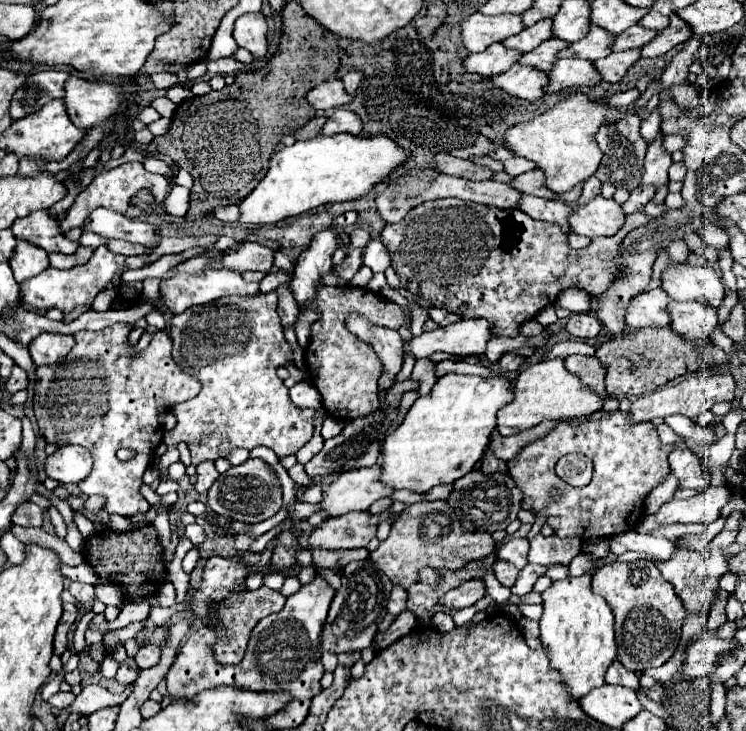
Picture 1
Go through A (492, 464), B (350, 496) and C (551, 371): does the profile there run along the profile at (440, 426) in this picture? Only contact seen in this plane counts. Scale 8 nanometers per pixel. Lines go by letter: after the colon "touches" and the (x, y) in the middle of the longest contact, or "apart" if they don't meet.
A: touches (483, 452)
B: touches (381, 481)
C: touches (503, 406)

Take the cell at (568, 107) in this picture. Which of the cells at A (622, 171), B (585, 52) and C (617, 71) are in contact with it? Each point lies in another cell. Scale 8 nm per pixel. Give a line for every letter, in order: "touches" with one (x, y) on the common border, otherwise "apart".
A: touches (597, 141)
B: apart
C: apart

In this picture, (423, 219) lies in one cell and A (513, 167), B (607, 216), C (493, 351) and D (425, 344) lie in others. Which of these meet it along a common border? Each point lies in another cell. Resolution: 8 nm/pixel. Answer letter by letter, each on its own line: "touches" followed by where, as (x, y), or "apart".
A: apart
B: touches (611, 235)
C: touches (505, 336)
D: touches (481, 318)

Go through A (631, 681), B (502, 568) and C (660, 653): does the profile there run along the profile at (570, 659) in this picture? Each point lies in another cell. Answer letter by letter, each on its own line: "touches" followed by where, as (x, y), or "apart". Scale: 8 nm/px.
A: touches (606, 670)
B: apart
C: touches (611, 610)

